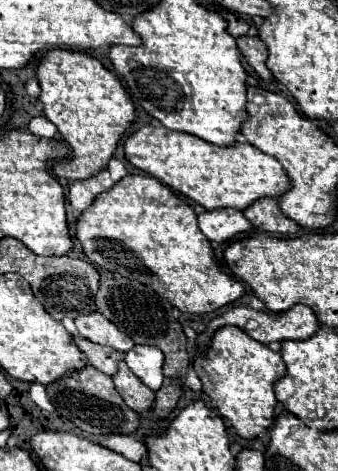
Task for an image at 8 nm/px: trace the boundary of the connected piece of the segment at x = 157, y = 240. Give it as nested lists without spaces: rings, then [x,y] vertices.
[[[129,174],[117,182],[109,192],[103,192],[91,208],[87,208],[77,222],[77,240],[83,244],[85,256],[91,264],[117,272],[129,280],[139,280],[147,288],[155,290],[163,300],[189,314],[215,312],[221,306],[235,302],[245,292],[245,286],[221,270],[215,260],[211,242],[199,230],[197,214],[181,200],[171,188],[163,186],[151,176]]]

